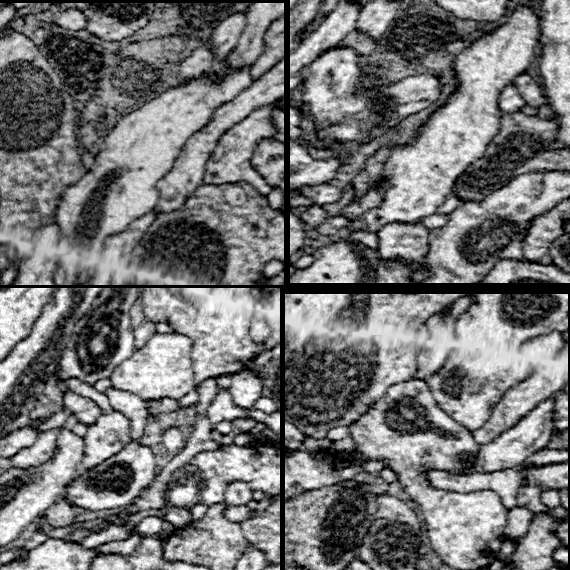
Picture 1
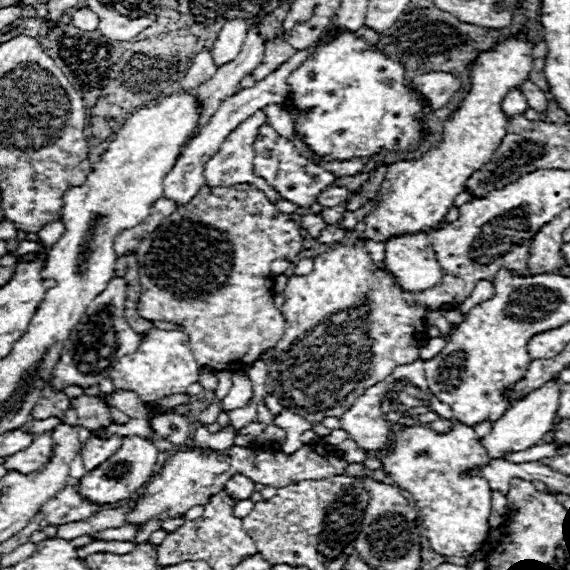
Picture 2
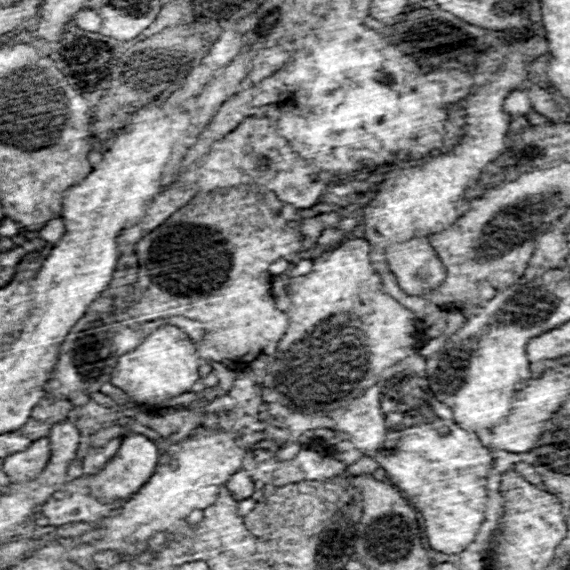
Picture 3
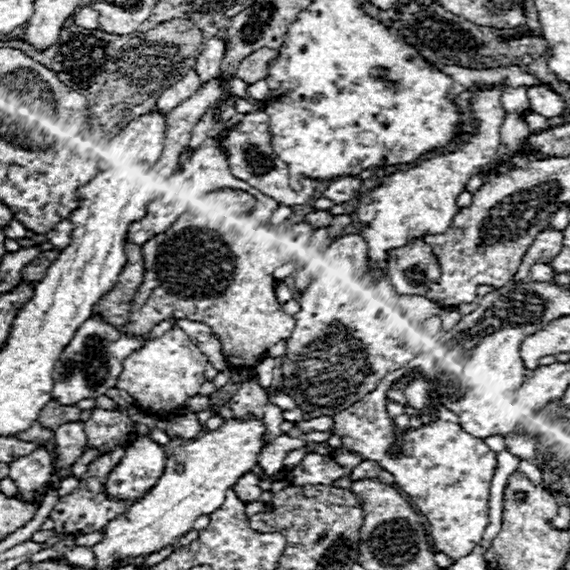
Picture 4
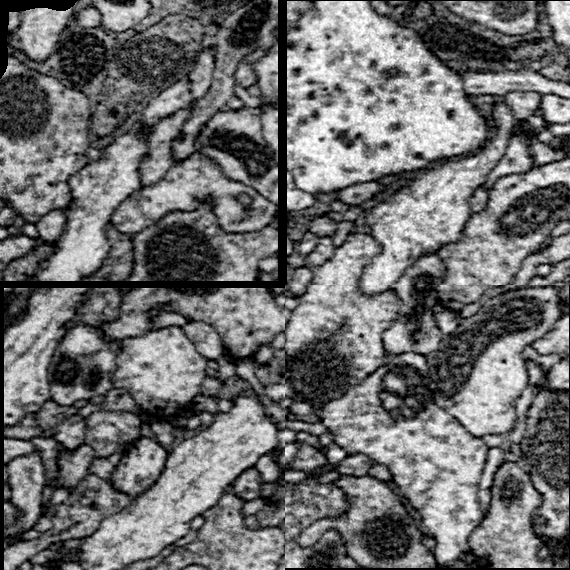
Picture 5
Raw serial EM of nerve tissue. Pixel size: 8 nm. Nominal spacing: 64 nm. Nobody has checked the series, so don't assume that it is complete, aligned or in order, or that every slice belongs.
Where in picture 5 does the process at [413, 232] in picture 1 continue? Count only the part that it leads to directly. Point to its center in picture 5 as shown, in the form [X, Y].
[417, 285]

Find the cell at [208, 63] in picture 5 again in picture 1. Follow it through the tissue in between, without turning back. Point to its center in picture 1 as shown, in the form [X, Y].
[226, 38]

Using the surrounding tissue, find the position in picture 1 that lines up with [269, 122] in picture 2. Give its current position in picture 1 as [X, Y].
[262, 124]

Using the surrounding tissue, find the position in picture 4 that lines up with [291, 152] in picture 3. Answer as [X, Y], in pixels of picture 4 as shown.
[285, 148]

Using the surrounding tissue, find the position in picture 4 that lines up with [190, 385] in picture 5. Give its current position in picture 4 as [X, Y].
[193, 387]

